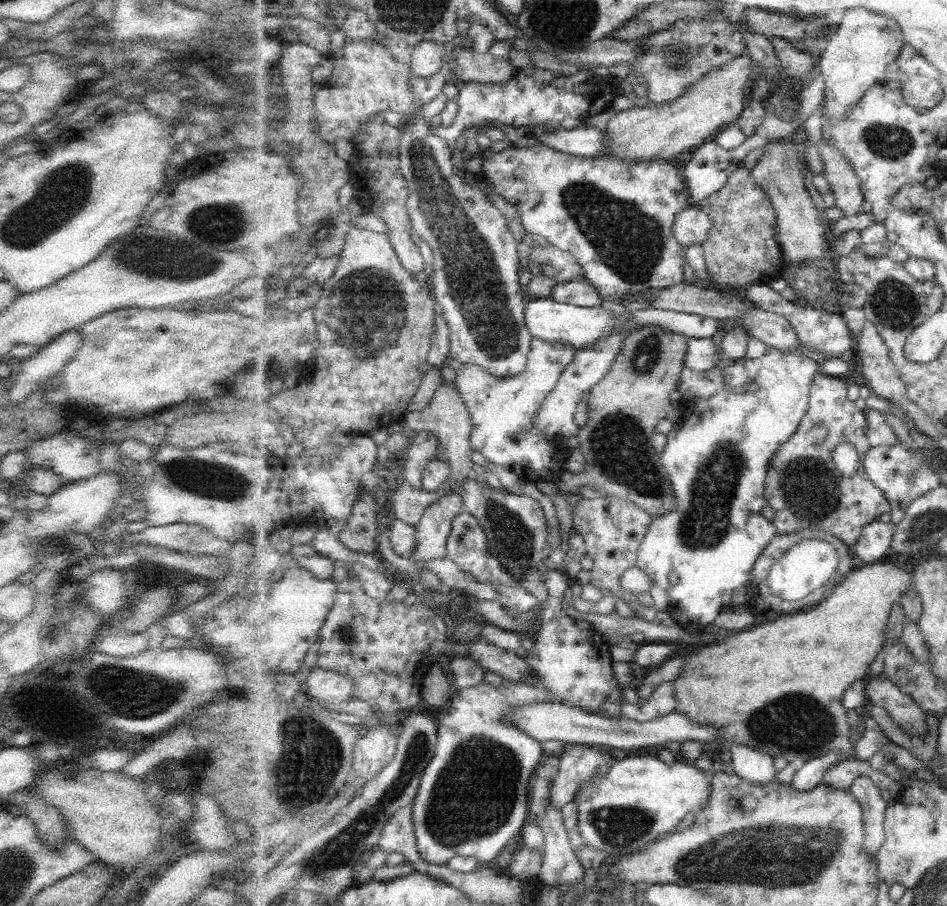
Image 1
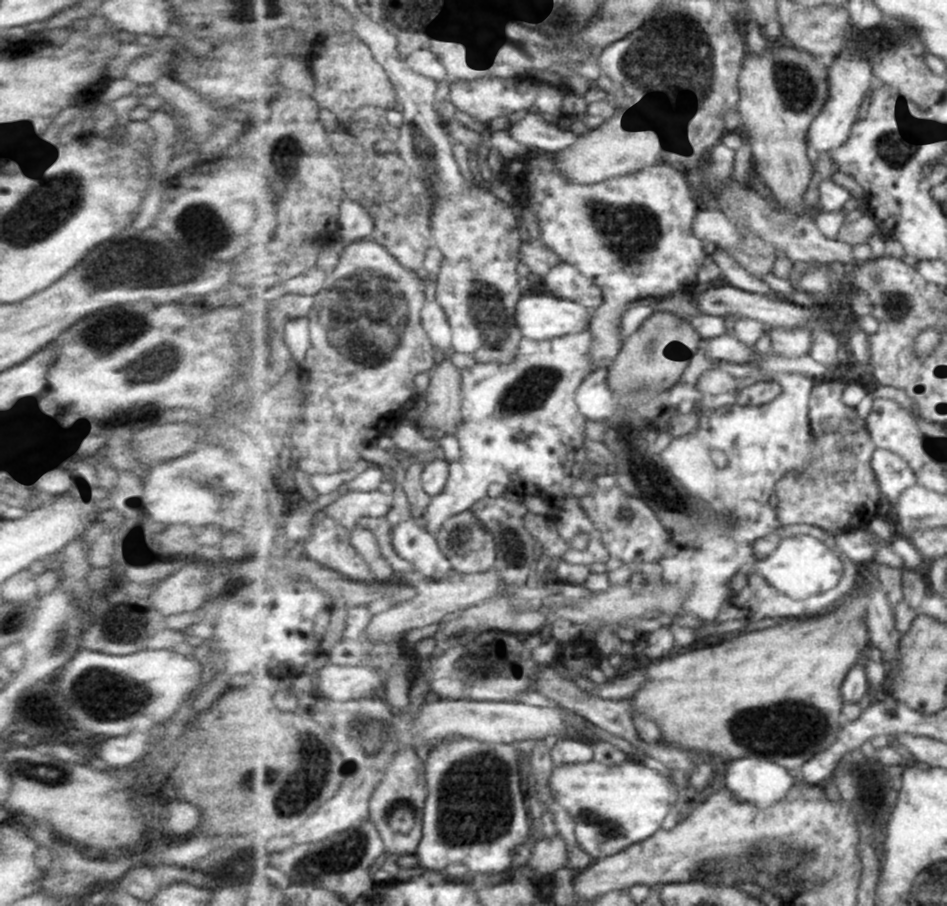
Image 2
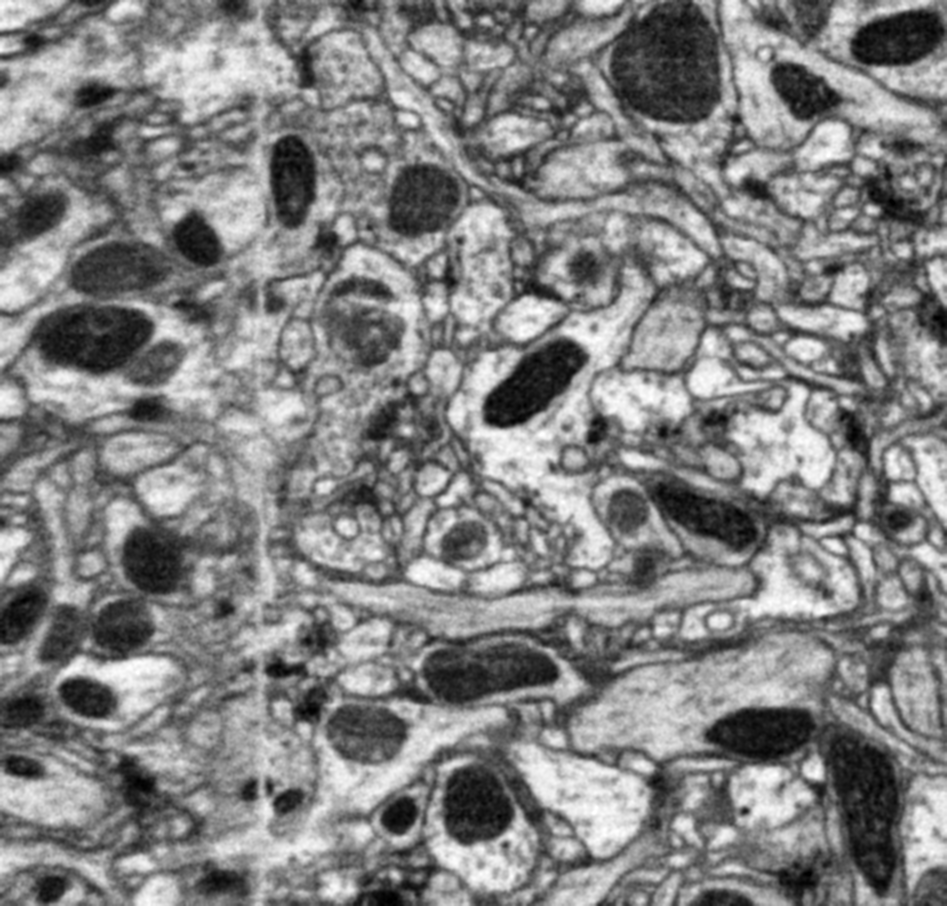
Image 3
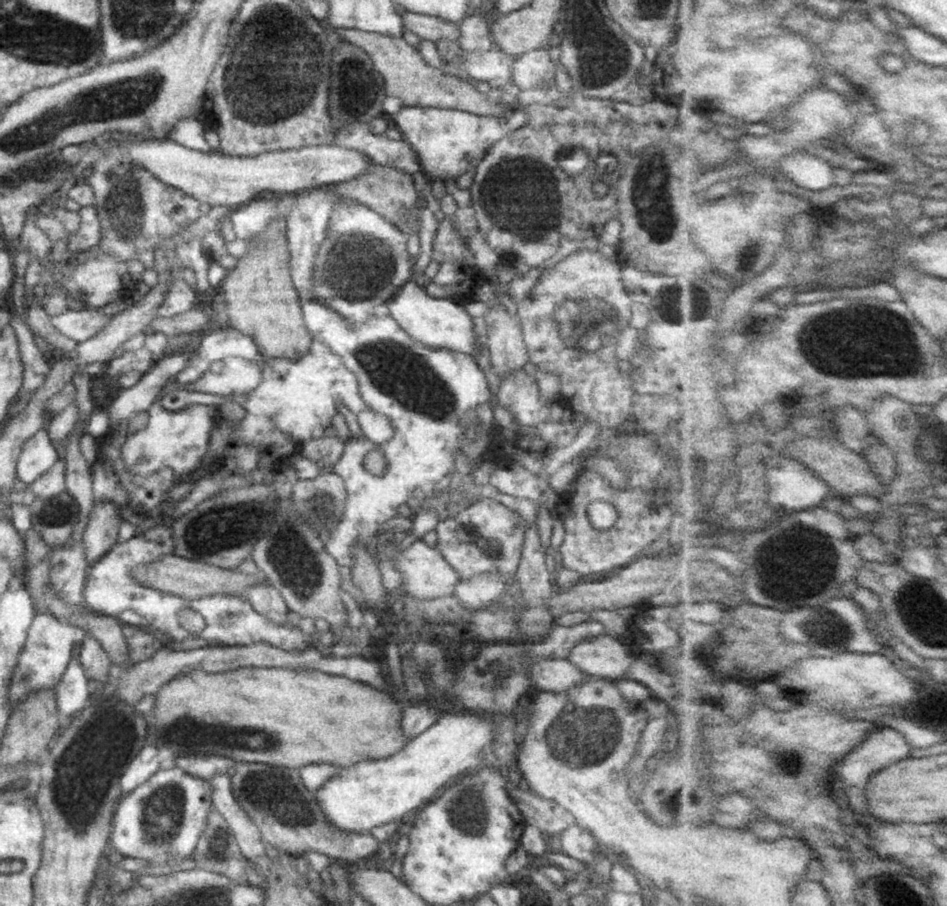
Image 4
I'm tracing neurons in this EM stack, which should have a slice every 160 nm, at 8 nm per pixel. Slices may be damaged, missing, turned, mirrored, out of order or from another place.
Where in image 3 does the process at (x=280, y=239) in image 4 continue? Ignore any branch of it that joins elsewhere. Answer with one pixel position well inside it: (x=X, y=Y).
(x=669, y=334)

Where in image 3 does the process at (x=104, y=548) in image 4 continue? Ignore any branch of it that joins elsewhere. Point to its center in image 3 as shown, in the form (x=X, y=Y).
(x=869, y=574)

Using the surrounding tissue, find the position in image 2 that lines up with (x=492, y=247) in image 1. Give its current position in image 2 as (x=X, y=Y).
(x=492, y=247)

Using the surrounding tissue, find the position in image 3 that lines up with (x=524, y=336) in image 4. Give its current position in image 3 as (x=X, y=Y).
(x=422, y=336)

